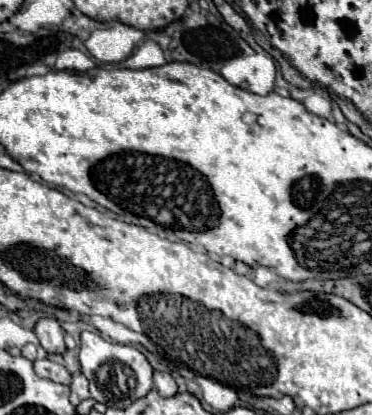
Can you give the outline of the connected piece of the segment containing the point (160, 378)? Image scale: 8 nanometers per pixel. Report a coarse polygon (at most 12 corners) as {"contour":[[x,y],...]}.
{"contour":[[155,372],[155,390],[161,396],[175,396],[177,384],[169,372]]}

